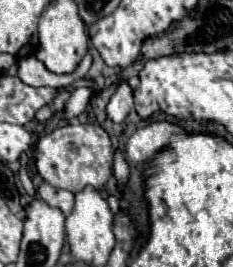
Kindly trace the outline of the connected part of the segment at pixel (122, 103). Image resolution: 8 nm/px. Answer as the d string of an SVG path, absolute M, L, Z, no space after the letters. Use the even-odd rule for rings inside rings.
M121 82L117 92L111 96L111 100L107 104L107 116L115 124L121 124L121 122L125 122L125 118L129 116L131 110L133 110L133 90L129 88L127 82Z

